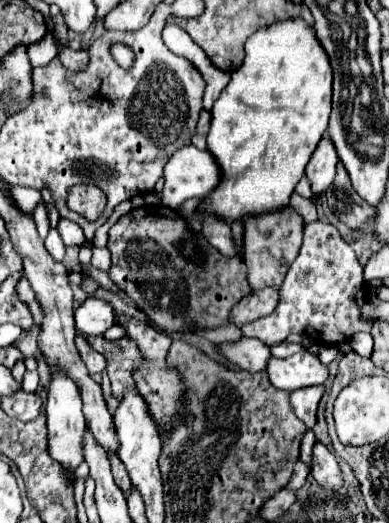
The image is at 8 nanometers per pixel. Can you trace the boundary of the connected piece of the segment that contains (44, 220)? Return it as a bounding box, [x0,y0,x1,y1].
[33,200,49,238]

